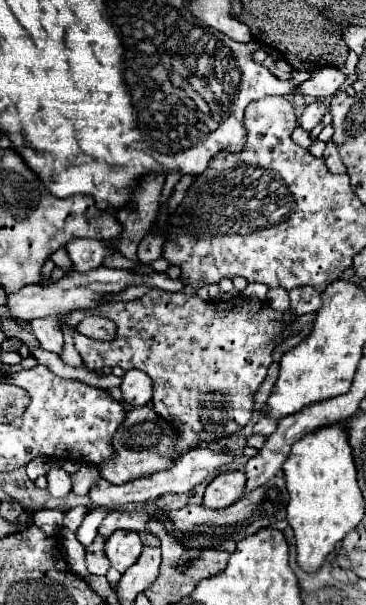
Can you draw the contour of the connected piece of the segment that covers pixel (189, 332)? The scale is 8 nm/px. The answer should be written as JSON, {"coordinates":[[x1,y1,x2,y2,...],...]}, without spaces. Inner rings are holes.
{"coordinates":[[150,289,144,297,134,299,134,301,100,303,100,305,98,305,98,311,100,311,100,315,104,315,104,317,108,317,108,319,112,319,112,321,116,323,116,333,118,333,116,339,110,341,110,343,104,343,104,341,88,339,88,337,84,337,84,335,80,335,80,333,74,333,74,335,76,335,76,337,74,337,74,347,76,347,76,351,80,353,80,357,82,357,82,361,84,361,84,365,86,365,88,369,96,369,96,371,98,371,98,369,102,369,102,367,118,366,125,370,140,369,140,371,148,373,150,379,152,379,152,385,154,385,152,409,154,409,160,417,164,417,166,421,170,421,170,425,180,433,180,439,184,441,184,445,176,445,176,449,188,449,188,447,194,447,194,445,198,445,198,443,202,443,202,441,208,443,208,441,214,441,214,439,222,439,222,437,234,435,234,433,238,433,238,431,250,421,252,411,254,411,254,401,252,401,252,397,254,397,256,389,260,387,260,383,262,383,264,377,266,377,266,371,268,371,268,367,270,367,270,363,272,363,272,351,276,349,276,345,280,345,280,343,284,341,284,339,282,339,282,333,288,329,288,325,292,325,292,323,298,319,294,313,290,313,290,311,280,313,280,311,272,309,266,301,258,301,258,299,234,297,234,299,230,299,230,301,204,301,204,299,200,299,200,297,196,297,196,295,186,295,186,293,164,293,164,291,160,291,160,289],[224,399,226,399,226,403,228,403,226,409,222,409]]}

